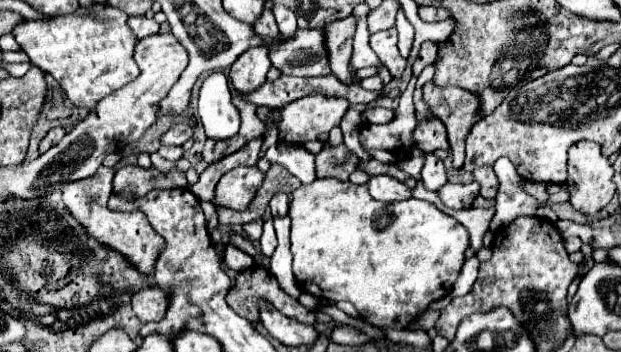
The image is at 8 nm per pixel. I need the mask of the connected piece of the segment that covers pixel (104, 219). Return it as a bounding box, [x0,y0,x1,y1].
[62,167,164,275]

